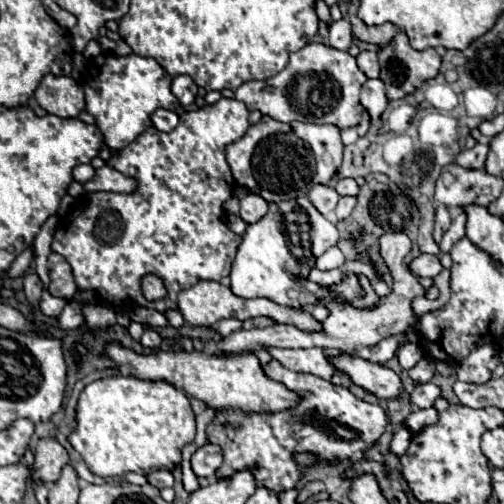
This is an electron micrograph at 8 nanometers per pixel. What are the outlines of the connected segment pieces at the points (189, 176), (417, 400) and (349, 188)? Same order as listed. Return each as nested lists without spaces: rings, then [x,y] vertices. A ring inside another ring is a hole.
[[[221,98],[213,106],[191,110],[179,116],[179,126],[171,132],[159,132],[147,128],[135,142],[119,150],[107,164],[121,174],[135,178],[137,188],[131,194],[117,192],[93,192],[75,200],[71,212],[59,222],[51,250],[65,256],[71,264],[79,290],[93,290],[109,306],[143,306],[153,308],[161,314],[167,310],[179,310],[177,294],[183,288],[191,288],[199,280],[221,280],[229,276],[235,250],[239,248],[241,236],[229,230],[223,212],[223,202],[233,196],[235,180],[225,160],[225,148],[249,130],[249,110],[235,98]],[[145,274],[157,274],[163,278],[169,294],[159,302],[147,302],[141,294],[141,278]]]
[[[427,382],[427,384],[417,384],[415,390],[409,394],[409,400],[411,400],[411,404],[417,406],[417,408],[431,408],[433,402],[435,402],[439,396],[441,396],[439,388],[437,388],[435,384]]]
[[[351,178],[339,180],[339,184],[335,186],[335,190],[337,190],[339,196],[357,196],[357,194],[359,194],[359,186],[357,186],[357,182],[351,180]]]

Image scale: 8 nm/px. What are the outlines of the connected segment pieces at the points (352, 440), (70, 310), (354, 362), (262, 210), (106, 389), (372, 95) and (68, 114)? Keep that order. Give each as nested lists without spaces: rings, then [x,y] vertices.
[[[275,358],[261,364],[261,368],[269,378],[285,384],[301,400],[297,402],[295,412],[277,412],[273,416],[259,412],[247,414],[235,408],[217,410],[207,426],[207,442],[217,444],[223,450],[223,464],[215,472],[217,480],[231,478],[231,474],[239,470],[253,470],[257,486],[281,494],[297,488],[305,474],[305,466],[295,460],[295,454],[311,452],[319,464],[339,462],[351,458],[355,452],[365,452],[385,432],[387,414],[379,404],[359,400],[347,388],[335,386],[319,376],[287,370]]]
[[[69,302],[69,304],[63,308],[61,316],[57,318],[57,328],[59,328],[59,330],[75,330],[75,328],[79,328],[81,324],[83,324],[81,304]]]
[[[353,354],[329,356],[329,362],[337,372],[347,374],[353,384],[365,388],[377,398],[385,398],[385,400],[395,398],[403,388],[399,376],[393,370],[385,368],[383,364],[375,364]]]
[[[237,188],[235,196],[241,200],[241,214],[239,216],[247,224],[259,222],[259,218],[263,218],[263,214],[267,214],[267,210],[269,210],[269,204],[263,198],[259,198],[257,194],[243,194],[241,188]]]
[[[111,376],[87,384],[79,394],[75,422],[77,426],[67,440],[81,454],[87,468],[101,478],[123,476],[127,472],[149,474],[159,468],[173,470],[181,462],[181,448],[195,438],[195,414],[185,392],[163,380],[141,380],[135,376]]]
[[[367,80],[361,90],[361,104],[369,112],[371,120],[377,122],[385,112],[389,100],[385,96],[385,86],[381,80]]]
[[[45,76],[35,90],[35,100],[59,118],[77,118],[85,110],[85,92],[69,76]]]

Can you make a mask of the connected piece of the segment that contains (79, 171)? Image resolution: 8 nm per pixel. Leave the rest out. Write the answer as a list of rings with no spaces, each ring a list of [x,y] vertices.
[[[81,164],[81,166],[77,166],[77,168],[73,170],[73,178],[75,178],[77,182],[81,182],[81,184],[89,182],[93,176],[95,176],[95,168],[93,168],[91,164]]]

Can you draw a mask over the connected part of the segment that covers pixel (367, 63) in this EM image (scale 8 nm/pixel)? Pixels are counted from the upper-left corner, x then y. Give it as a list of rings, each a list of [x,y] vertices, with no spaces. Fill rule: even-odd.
[[[361,52],[357,56],[357,64],[367,74],[367,78],[379,78],[379,60],[375,52]]]

